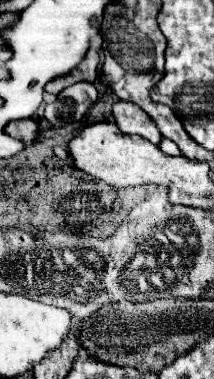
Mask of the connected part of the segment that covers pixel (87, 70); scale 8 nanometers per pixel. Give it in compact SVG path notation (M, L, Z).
M89 49L87 57L83 59L83 63L81 63L77 69L73 69L69 75L65 75L65 77L61 77L61 79L57 79L57 81L49 83L45 89L47 89L49 93L57 95L57 93L59 93L59 91L63 91L65 87L69 87L69 85L73 85L73 83L79 83L79 81L95 83L95 81L99 79L97 65L99 65L99 55L97 55L93 49Z

